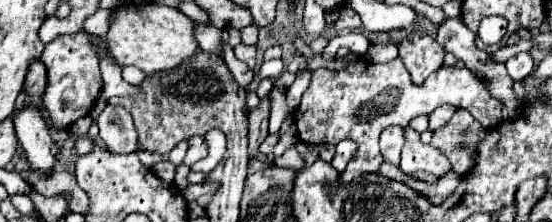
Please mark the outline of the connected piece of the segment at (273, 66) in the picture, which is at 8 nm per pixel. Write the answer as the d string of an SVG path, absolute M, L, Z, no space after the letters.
M273 59L271 61L266 61L260 67L257 74L254 75L253 81L249 85L248 92L256 92L258 84L265 78L270 76L277 77L284 72L284 63L279 59Z

